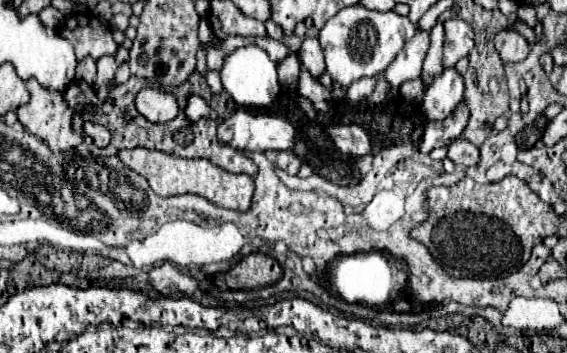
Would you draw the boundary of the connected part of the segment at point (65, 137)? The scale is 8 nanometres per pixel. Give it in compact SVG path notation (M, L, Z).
M30 78L26 82L26 88L30 92L30 102L20 106L16 110L18 114L18 120L24 124L24 128L28 128L32 134L40 136L54 154L60 154L60 152L66 152L66 150L74 150L78 148L82 142L84 142L84 136L76 134L74 128L72 128L72 122L74 122L74 116L78 114L84 114L84 106L78 104L76 108L72 108L66 98L64 98L64 92L58 92L58 90L48 90L44 86L40 86L40 82L36 82L36 78Z

